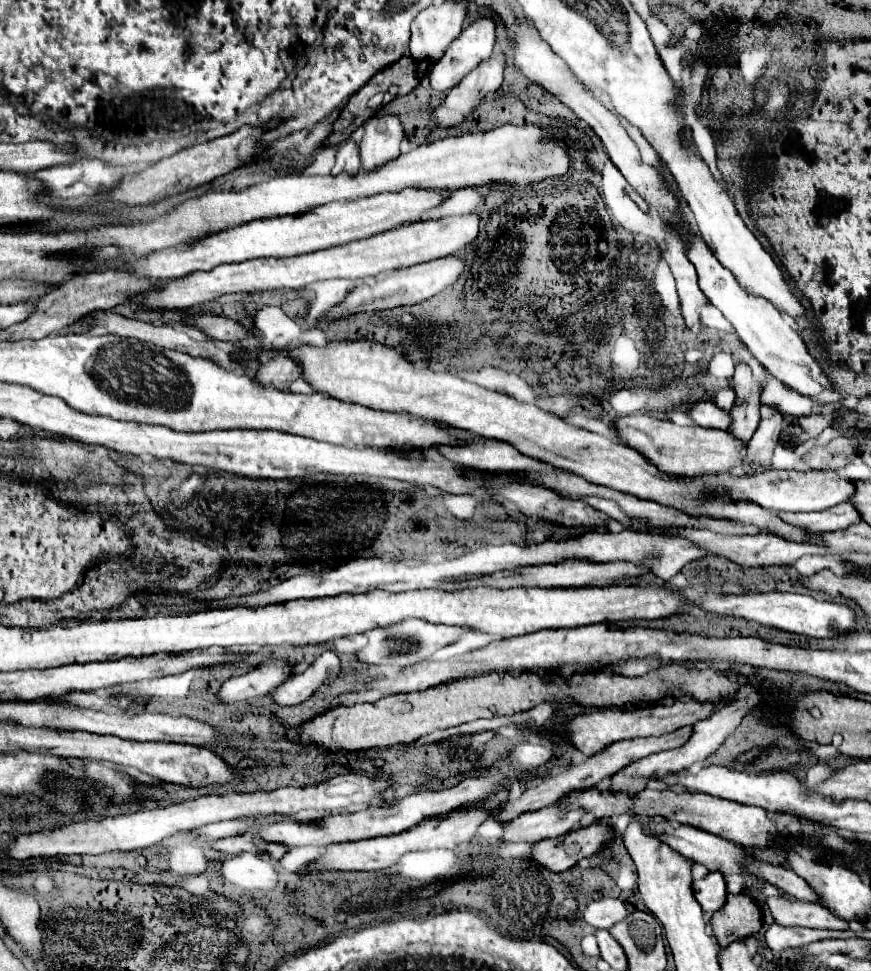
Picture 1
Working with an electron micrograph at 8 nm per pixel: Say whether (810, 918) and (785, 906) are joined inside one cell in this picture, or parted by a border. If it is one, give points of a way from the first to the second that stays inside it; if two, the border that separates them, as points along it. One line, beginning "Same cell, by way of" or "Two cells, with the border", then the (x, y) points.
Same cell, by way of (812, 921), (796, 920)

